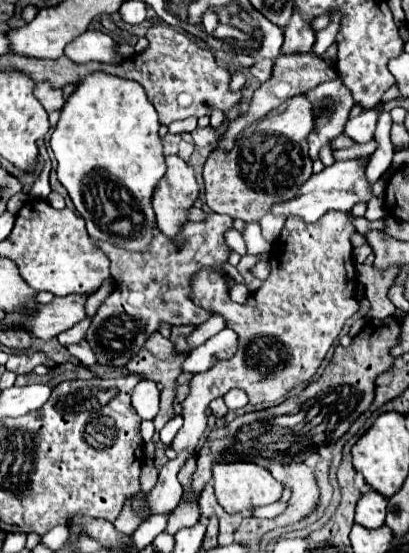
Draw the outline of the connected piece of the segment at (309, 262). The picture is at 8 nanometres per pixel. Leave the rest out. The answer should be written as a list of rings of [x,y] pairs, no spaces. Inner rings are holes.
[[[335,210],[323,214],[313,224],[303,222],[299,216],[287,218],[285,228],[271,250],[271,274],[265,284],[249,296],[247,304],[233,302],[229,298],[225,278],[221,278],[221,274],[213,274],[213,270],[201,270],[201,274],[193,278],[193,302],[227,318],[227,326],[239,336],[239,350],[231,360],[215,364],[211,370],[193,376],[191,392],[185,398],[181,412],[185,422],[171,446],[179,456],[161,468],[159,482],[147,498],[153,514],[177,508],[183,494],[177,474],[183,464],[195,456],[195,446],[207,428],[205,410],[211,400],[221,398],[231,388],[241,388],[247,392],[249,404],[273,404],[289,390],[315,376],[345,322],[359,310],[355,294],[357,272],[349,240],[353,232],[355,228],[349,216]]]

